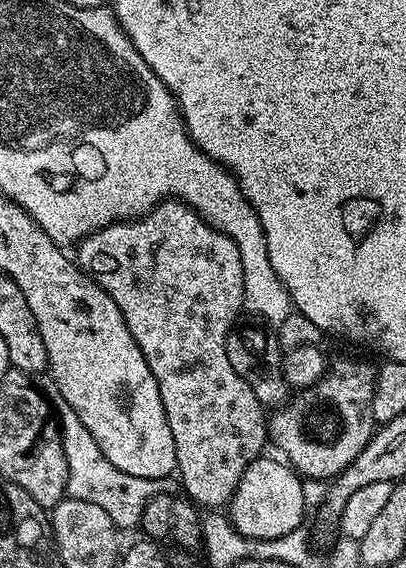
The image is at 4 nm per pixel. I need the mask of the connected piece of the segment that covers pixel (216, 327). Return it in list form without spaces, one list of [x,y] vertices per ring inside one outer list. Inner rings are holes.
[[[165,199],[163,203],[152,208],[147,215],[131,221],[112,223],[108,227],[98,229],[93,235],[87,235],[81,239],[75,248],[74,262],[81,271],[85,271],[97,283],[105,288],[110,297],[114,297],[114,305],[122,313],[126,321],[126,329],[130,329],[130,337],[138,341],[138,349],[142,349],[142,357],[146,365],[150,365],[150,373],[154,373],[154,381],[158,381],[158,393],[162,397],[162,409],[166,409],[166,421],[170,421],[170,433],[174,433],[174,449],[176,450],[175,470],[183,494],[193,503],[204,509],[220,509],[220,506],[231,504],[232,494],[236,492],[236,486],[244,471],[254,460],[261,458],[264,443],[269,442],[268,420],[266,407],[261,404],[254,395],[254,390],[234,371],[227,357],[226,345],[229,335],[233,334],[236,318],[244,307],[244,274],[242,273],[242,257],[238,253],[238,245],[226,237],[218,229],[214,229],[204,221],[193,207],[181,203],[179,199]]]

